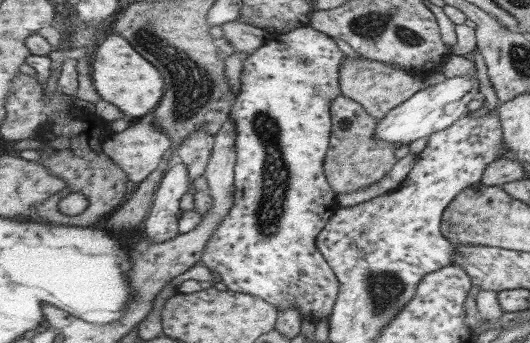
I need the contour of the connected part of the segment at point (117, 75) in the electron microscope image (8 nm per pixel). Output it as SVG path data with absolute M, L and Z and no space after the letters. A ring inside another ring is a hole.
M116 32L110 34L98 47L93 62L93 80L103 100L107 98L107 102L115 104L121 112L125 112L128 119L150 115L166 95L166 80L159 68L146 60L127 38Z

